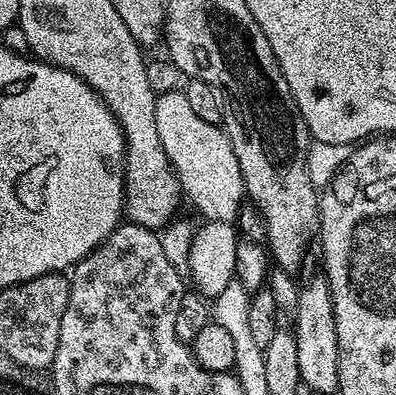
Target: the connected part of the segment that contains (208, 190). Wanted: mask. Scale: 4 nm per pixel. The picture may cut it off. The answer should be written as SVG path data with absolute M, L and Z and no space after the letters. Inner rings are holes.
M182 90L160 91L155 97L155 117L161 146L175 169L182 195L191 199L204 221L232 223L243 200L245 204L245 193L241 166L237 166L237 154L233 154L226 131L219 124L197 118Z

